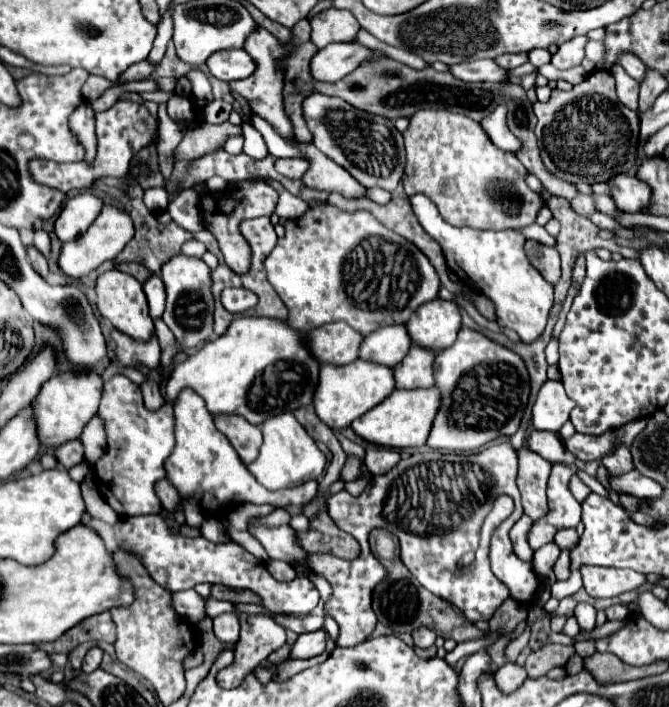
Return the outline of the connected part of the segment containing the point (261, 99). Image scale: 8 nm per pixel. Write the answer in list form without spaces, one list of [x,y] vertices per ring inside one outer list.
[[[258,28],[258,30],[254,30],[254,34],[250,34],[250,38],[246,38],[246,48],[244,50],[254,58],[258,68],[256,68],[256,72],[250,78],[230,82],[230,88],[234,92],[242,94],[248,100],[248,104],[250,104],[254,114],[266,118],[284,138],[294,140],[292,126],[290,126],[290,120],[286,118],[284,102],[282,102],[282,68],[278,68],[278,66],[282,66],[282,58],[286,54],[284,46],[268,30]]]

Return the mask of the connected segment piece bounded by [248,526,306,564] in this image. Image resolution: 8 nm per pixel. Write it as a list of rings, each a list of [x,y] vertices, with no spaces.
[[[258,526],[258,528],[248,528],[248,530],[260,540],[268,556],[274,560],[284,560],[288,564],[294,564],[306,558],[306,552],[298,546],[294,530],[290,526],[280,526],[280,528]]]

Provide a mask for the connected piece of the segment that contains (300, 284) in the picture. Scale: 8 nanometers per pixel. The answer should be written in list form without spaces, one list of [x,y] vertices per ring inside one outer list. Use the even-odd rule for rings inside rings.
[[[318,204],[300,218],[286,220],[286,234],[278,238],[276,248],[266,258],[266,272],[272,288],[288,308],[288,322],[294,330],[310,332],[334,320],[346,320],[360,334],[370,334],[384,324],[406,324],[410,314],[424,302],[438,298],[440,278],[430,260],[406,238],[382,226],[370,212],[344,212],[336,206]]]

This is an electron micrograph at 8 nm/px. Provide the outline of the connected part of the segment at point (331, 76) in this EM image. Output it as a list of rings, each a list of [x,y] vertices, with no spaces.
[[[356,40],[346,44],[330,44],[312,58],[312,76],[322,82],[338,82],[356,70],[366,60],[366,54],[370,54],[370,48]]]

